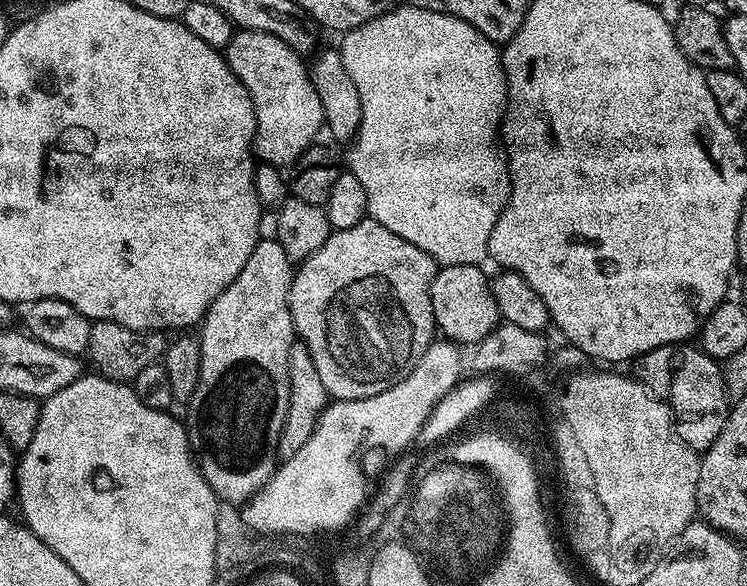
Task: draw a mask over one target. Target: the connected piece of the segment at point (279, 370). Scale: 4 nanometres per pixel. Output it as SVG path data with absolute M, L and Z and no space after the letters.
M274 238L260 239L254 246L254 254L250 254L242 274L238 274L238 278L234 278L234 282L230 282L230 286L226 286L226 290L222 290L222 294L218 294L218 298L214 298L214 302L209 306L208 313L205 314L198 328L198 339L200 341L198 386L194 390L194 394L186 402L188 417L183 417L182 423L188 432L188 444L192 447L192 455L196 465L200 467L200 472L206 478L209 486L216 491L217 497L224 502L227 502L227 500L240 500L239 502L251 500L252 495L272 477L273 472L278 467L276 447L286 422L288 395L290 394L288 363L290 362L290 346L294 342L294 329L292 327L292 315L288 309L288 295L290 294L293 275L294 261L286 254L286 250L282 250L279 242Z

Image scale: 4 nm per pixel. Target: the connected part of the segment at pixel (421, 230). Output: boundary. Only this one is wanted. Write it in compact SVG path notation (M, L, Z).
M411 6L389 7L382 15L374 16L362 26L343 33L341 40L344 41L339 41L338 47L342 62L346 62L346 70L354 81L354 86L358 86L358 98L362 98L362 122L356 132L356 139L351 141L349 148L352 149L348 152L348 160L346 156L346 164L366 190L368 216L386 226L386 230L398 234L398 238L406 238L406 242L418 246L418 250L426 250L426 254L436 259L437 265L483 265L489 259L490 234L502 210L508 205L508 196L512 192L508 158L502 143L504 111L508 109L508 83L504 77L501 49L490 38L486 38L486 34L474 30L470 22L462 22L462 18Z

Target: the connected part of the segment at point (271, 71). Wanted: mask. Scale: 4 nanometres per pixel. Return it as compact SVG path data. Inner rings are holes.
M240 30L228 44L226 59L233 74L244 83L256 111L255 155L281 170L287 169L287 164L295 165L325 127L322 102L318 102L309 69L300 61L301 53L269 32Z

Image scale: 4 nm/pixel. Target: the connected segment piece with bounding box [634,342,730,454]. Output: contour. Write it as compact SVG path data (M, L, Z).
M691 343L667 344L658 350L650 350L635 361L635 379L648 390L668 388L667 403L672 409L676 433L686 446L698 454L708 451L722 434L730 411L730 397L724 388L724 374L721 365L699 347Z

